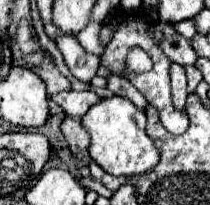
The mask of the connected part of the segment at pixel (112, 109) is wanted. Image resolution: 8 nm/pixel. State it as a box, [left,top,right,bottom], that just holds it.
[83,97,159,179]

